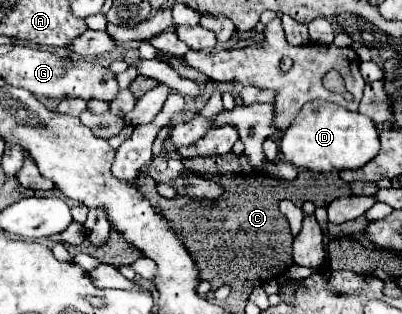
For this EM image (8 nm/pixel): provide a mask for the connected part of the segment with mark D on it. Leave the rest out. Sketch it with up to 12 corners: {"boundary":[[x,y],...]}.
{"boundary":[[334,102],[302,106],[284,132],[286,162],[356,170],[380,150],[368,116]]}

